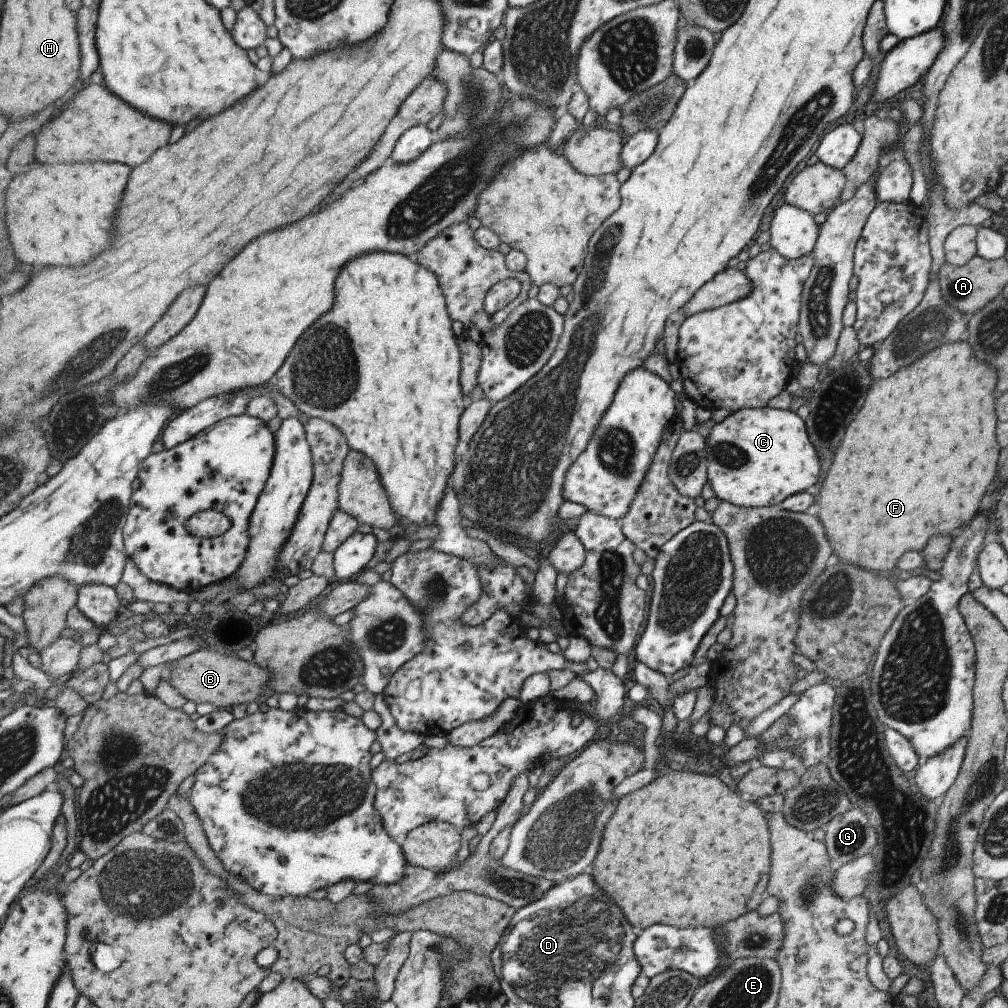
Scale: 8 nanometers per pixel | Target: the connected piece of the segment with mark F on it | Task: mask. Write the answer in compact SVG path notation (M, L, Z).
M961 340L937 346L889 378L875 380L869 386L861 410L845 430L817 500L817 516L839 560L887 572L903 552L919 552L935 532L953 533L974 518L979 500L995 476L993 386L993 366L977 360L971 346Z

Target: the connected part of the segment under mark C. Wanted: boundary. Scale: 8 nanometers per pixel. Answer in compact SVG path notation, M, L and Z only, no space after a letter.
M771 407L737 409L715 423L705 438L707 482L718 501L742 507L777 506L784 498L807 490L819 480L819 458L807 440L804 420L795 411Z

